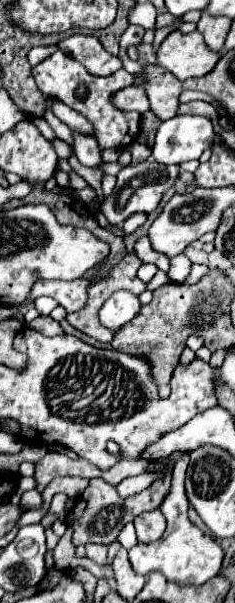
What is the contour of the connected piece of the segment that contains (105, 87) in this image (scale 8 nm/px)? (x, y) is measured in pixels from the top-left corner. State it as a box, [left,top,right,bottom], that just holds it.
[32,50,140,148]

